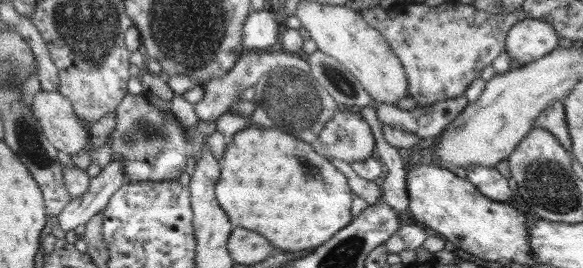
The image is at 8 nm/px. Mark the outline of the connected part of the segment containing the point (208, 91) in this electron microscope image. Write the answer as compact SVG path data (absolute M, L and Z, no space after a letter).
M272 49L271 51L244 50L235 65L225 73L225 76L212 78L207 81L203 100L194 105L197 117L200 120L205 120L205 122L217 120L221 115L227 113L234 104L240 101L239 93L241 93L241 90L255 86L261 75L276 67L296 67L308 73L311 71L307 58L303 54L285 53L278 49Z

